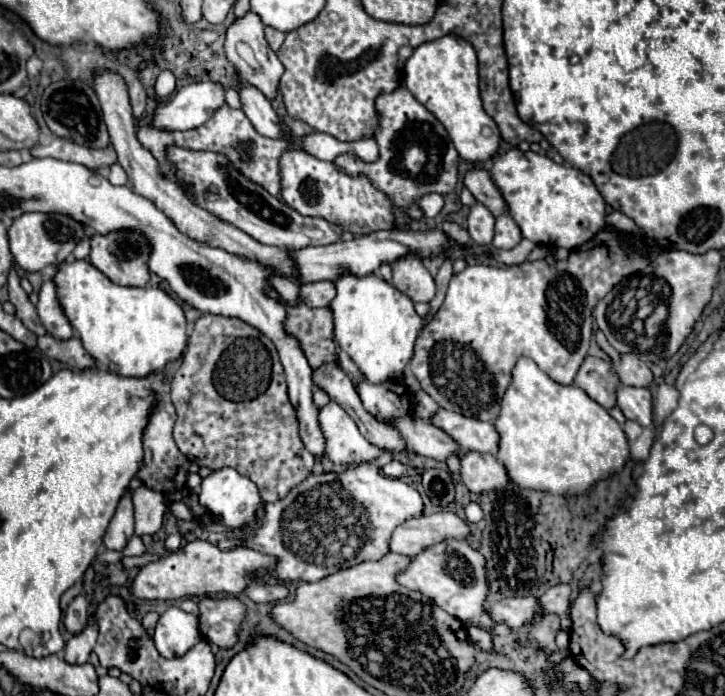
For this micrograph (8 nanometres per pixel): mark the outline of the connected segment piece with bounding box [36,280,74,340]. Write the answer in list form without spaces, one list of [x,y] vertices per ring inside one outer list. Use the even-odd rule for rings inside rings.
[[[46,280],[40,288],[40,300],[36,304],[38,316],[46,328],[48,334],[66,340],[74,334],[72,324],[68,324],[68,318],[64,316],[64,310],[60,308],[60,302],[56,300],[56,282]]]

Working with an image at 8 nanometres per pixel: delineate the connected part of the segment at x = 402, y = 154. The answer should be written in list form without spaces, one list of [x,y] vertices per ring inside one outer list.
[[[398,88],[392,94],[382,94],[376,100],[376,110],[380,112],[380,130],[376,134],[376,142],[380,146],[380,158],[372,164],[364,164],[356,156],[338,156],[334,164],[356,176],[364,174],[372,180],[372,184],[386,192],[390,200],[406,210],[406,214],[414,220],[420,220],[424,214],[414,204],[414,200],[426,192],[446,194],[456,188],[458,182],[458,152],[446,132],[446,128],[438,122],[438,118],[428,112],[424,104],[420,104],[412,92],[406,88]]]

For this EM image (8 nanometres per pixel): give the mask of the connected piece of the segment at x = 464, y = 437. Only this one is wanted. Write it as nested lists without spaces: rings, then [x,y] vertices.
[[[438,408],[438,412],[430,418],[430,422],[436,424],[436,428],[446,432],[448,436],[452,436],[452,440],[456,440],[464,452],[474,450],[474,452],[496,454],[498,450],[498,434],[492,422],[468,418],[444,408]]]

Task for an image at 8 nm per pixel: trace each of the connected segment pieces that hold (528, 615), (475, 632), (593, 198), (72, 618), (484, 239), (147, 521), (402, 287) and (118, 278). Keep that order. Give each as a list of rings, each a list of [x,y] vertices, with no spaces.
[[[504,598],[496,602],[486,602],[488,616],[496,620],[496,624],[506,624],[516,630],[524,624],[530,624],[536,614],[536,598]]]
[[[472,626],[468,630],[468,640],[472,640],[472,646],[478,648],[478,650],[484,650],[484,652],[494,652],[494,644],[492,644],[492,638],[490,634],[486,634],[484,630]]]
[[[512,148],[494,158],[490,174],[506,200],[508,214],[520,226],[522,236],[534,244],[548,246],[550,250],[574,250],[606,226],[604,198],[600,196],[592,178],[576,168],[556,164],[544,154]]]
[[[78,594],[64,614],[64,626],[68,632],[78,634],[86,626],[86,620],[88,620],[88,600],[84,594]]]
[[[476,202],[474,206],[470,206],[470,214],[468,214],[468,234],[474,242],[482,244],[482,246],[490,246],[492,238],[494,238],[494,216],[492,212]]]
[[[140,486],[134,494],[134,518],[136,518],[136,534],[156,534],[162,526],[166,514],[166,498],[162,492],[156,492],[148,486]]]
[[[408,252],[400,260],[396,260],[392,272],[394,272],[392,284],[400,292],[410,296],[414,302],[430,302],[434,298],[436,292],[434,278],[426,270],[416,252]]]
[[[112,232],[108,236],[100,236],[96,234],[92,238],[92,248],[90,248],[90,256],[88,262],[92,266],[96,266],[102,274],[106,274],[114,284],[120,286],[146,286],[150,280],[150,272],[146,268],[146,260],[150,254],[150,246],[144,240],[144,236],[136,234],[136,232]]]

